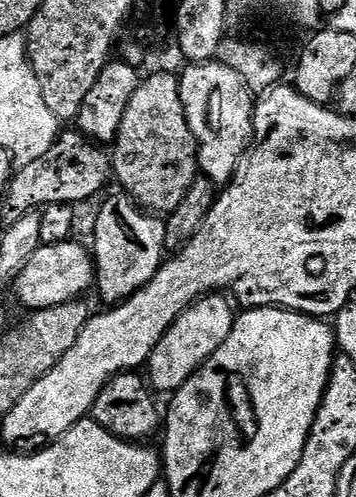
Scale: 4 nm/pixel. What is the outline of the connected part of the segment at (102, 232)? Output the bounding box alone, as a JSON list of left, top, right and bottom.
[92,195,167,306]

